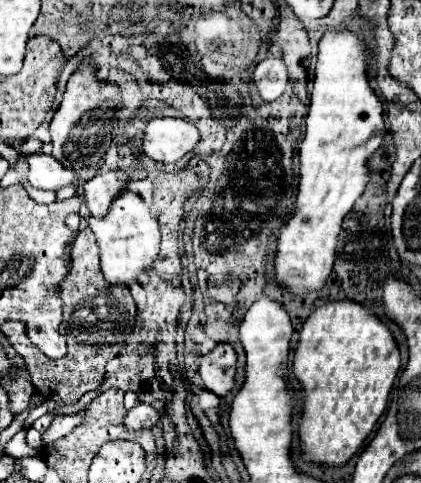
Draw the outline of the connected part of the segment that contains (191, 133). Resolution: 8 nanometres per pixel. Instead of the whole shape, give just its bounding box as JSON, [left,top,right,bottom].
[144,118,198,164]

